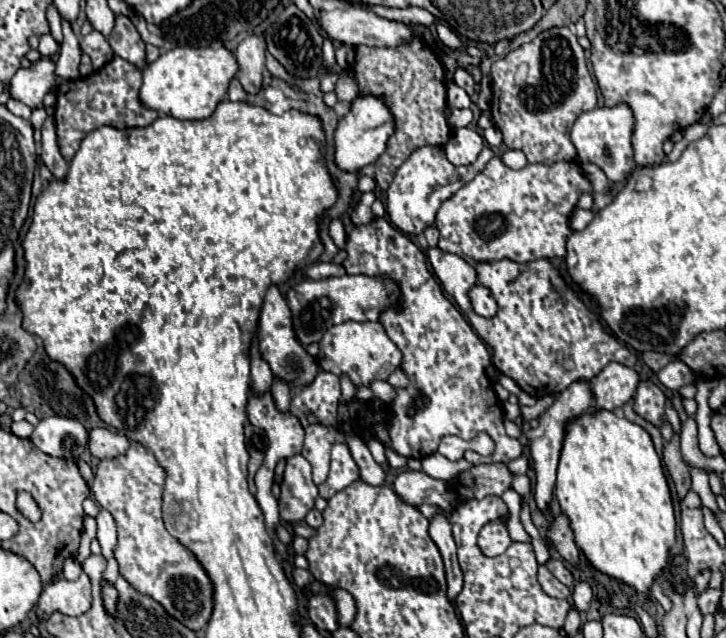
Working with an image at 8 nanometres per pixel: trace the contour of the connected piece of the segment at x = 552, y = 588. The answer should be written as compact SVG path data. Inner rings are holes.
M539 565L537 581L539 581L541 589L543 589L547 595L551 595L551 597L555 597L555 599L571 599L571 589L565 587L561 581L557 581L545 565Z

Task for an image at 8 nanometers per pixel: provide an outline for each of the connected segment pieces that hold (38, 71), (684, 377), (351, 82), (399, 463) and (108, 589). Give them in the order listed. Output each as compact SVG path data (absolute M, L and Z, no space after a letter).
M41 57L29 69L19 69L11 83L9 95L15 101L25 103L27 107L35 109L41 105L47 91L55 87L55 63L49 57Z
M671 361L667 363L661 371L659 371L659 381L671 389L671 391L677 391L681 389L683 385L691 385L693 377L691 377L691 369L681 363L681 361Z
M345 69L335 85L335 93L339 97L339 101L353 101L359 93L359 85L355 81L355 75L351 73L351 69Z
M385 447L385 455L387 455L387 463L393 469L403 469L407 465L405 457L399 457L399 453L395 453L391 447Z
M101 581L101 597L103 597L103 607L107 609L107 615L115 619L115 601L119 601L119 593L115 593L113 585L109 585L107 581Z

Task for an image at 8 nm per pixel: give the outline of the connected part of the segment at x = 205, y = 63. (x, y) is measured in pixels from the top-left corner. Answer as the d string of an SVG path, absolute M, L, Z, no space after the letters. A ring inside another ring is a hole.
M223 45L211 47L175 47L163 53L157 61L143 69L143 85L139 99L147 109L165 113L177 119L207 119L215 111L217 103L225 99L229 81L235 77L239 65L231 51Z

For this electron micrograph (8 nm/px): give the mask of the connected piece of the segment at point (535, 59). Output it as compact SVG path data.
M551 27L539 33L533 41L507 53L503 59L497 59L491 65L491 89L493 89L493 99L491 99L493 123L503 133L503 143L509 149L523 151L527 163L553 165L557 161L575 159L577 151L569 139L569 133L575 119L583 111L595 107L593 95L597 95L597 87L589 75L585 51L577 43L577 37L569 27Z

